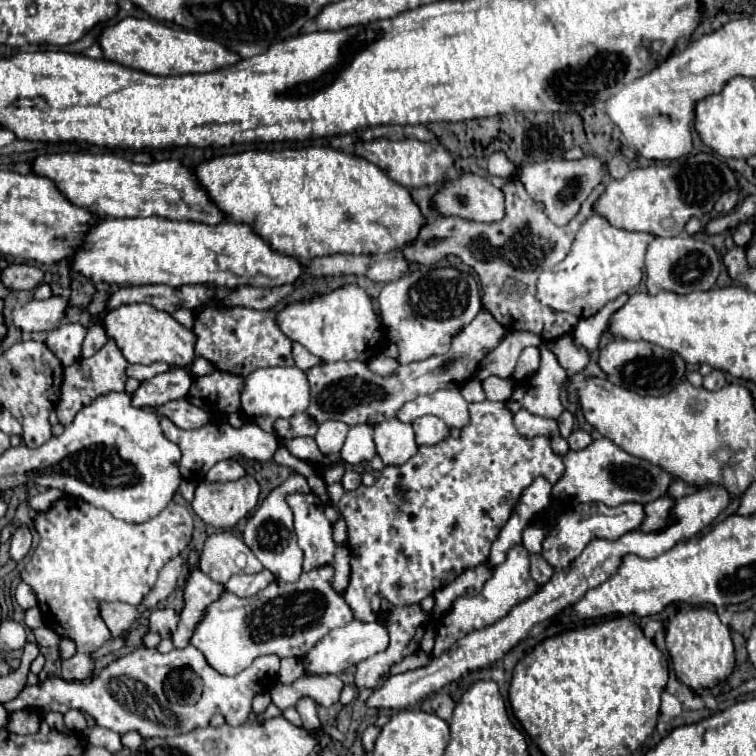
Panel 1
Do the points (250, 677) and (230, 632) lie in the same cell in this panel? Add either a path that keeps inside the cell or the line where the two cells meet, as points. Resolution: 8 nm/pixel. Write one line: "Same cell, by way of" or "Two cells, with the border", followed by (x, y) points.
Two cells, with the border (218, 672), (227, 676), (234, 676), (251, 666), (255, 658), (262, 655), (271, 655)

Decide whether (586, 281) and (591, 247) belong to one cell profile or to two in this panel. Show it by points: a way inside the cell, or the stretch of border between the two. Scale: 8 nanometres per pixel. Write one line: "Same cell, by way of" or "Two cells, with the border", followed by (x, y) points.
Same cell, by way of (588, 265)

